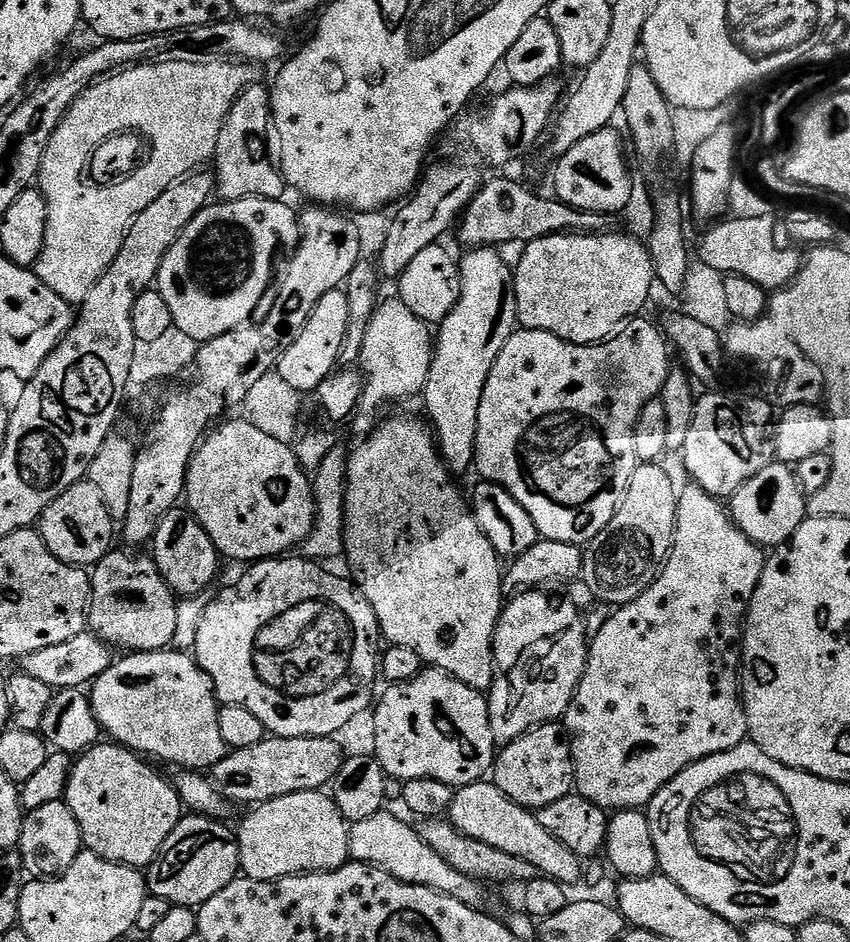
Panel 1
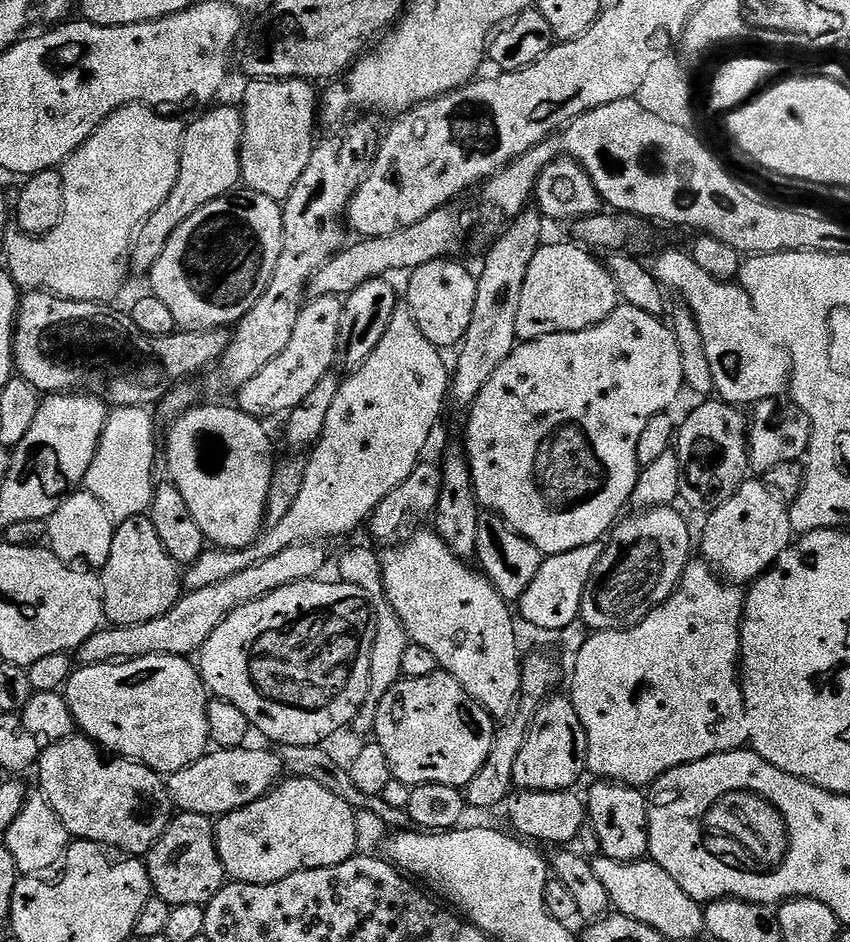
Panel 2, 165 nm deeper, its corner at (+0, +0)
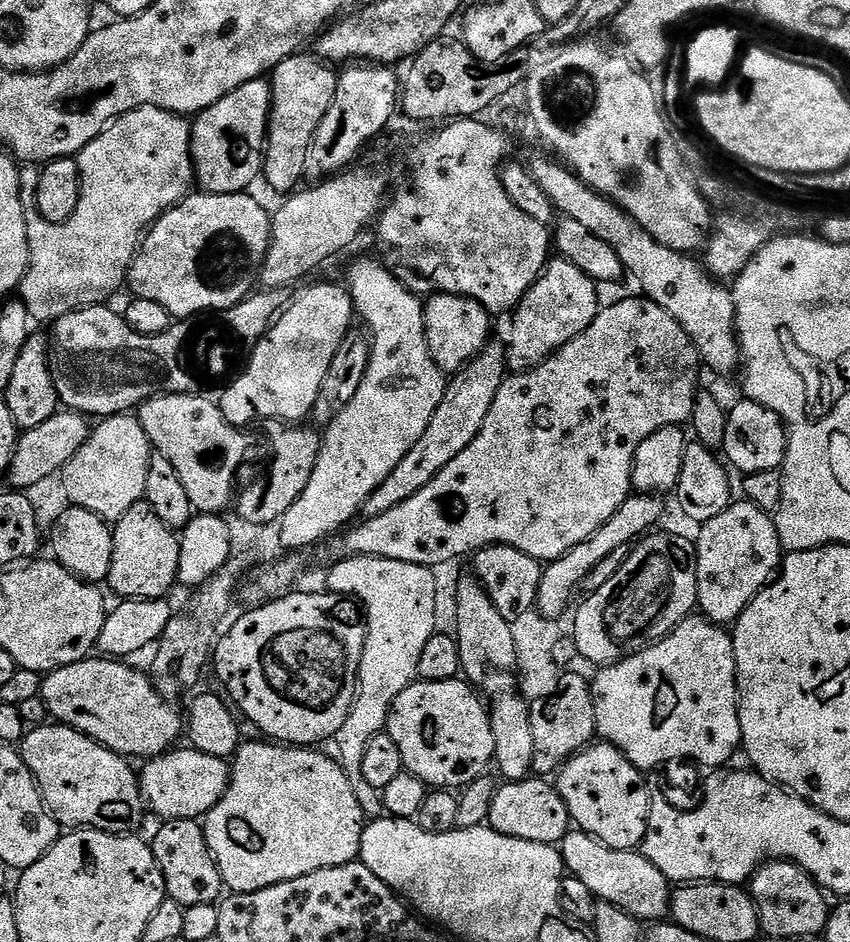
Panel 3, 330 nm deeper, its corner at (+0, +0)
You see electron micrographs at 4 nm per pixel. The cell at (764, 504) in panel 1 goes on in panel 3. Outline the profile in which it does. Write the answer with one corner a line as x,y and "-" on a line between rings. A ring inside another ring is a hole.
734,502
718,518
699,525
697,532
700,533
694,536
694,543
699,611
714,624
731,625
781,567
782,549
776,521
758,506

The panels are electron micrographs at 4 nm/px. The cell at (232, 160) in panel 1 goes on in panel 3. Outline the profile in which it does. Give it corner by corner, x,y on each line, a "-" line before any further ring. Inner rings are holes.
297,54
285,58
278,67
270,73
272,85
272,109
268,115
268,135
264,150
263,179
268,179
268,184
276,192
291,194
301,187
300,180
305,179
306,154
310,154
310,146
314,142
314,134
326,118
326,110
330,110
330,102
334,102
337,73
325,61
315,55

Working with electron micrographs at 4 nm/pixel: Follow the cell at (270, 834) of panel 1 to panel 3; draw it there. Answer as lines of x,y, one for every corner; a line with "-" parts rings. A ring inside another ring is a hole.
244,742
236,749
235,756
231,757
230,760
230,779
226,794
220,799
218,806
211,808
202,820
208,849
212,851
212,857
216,859
220,876
224,879
225,889
229,893
266,890
266,886
274,886
278,882
290,882
294,878
314,874
314,870
351,864
359,857
360,843
366,823
364,811
362,806
358,806
358,797
354,794
354,786
350,786
350,778
346,778
339,760
333,758
329,753
328,757
326,753
320,751
324,750
317,750
312,746
289,746
279,742

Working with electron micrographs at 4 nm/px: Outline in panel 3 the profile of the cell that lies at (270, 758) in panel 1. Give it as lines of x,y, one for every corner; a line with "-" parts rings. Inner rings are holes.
191,746
177,747
175,750
163,752
161,756
153,756
143,769
139,769
140,792
144,803
161,817
161,821
194,820
199,821
207,816
209,810
218,806
218,802
226,794
230,779
230,764
223,756
202,754

